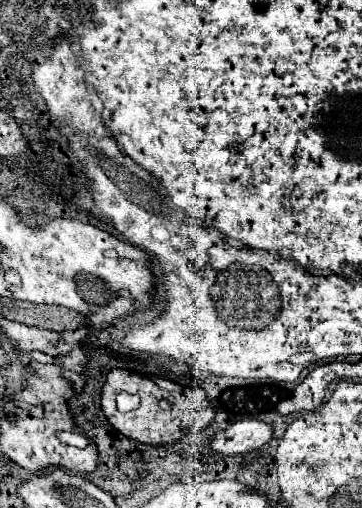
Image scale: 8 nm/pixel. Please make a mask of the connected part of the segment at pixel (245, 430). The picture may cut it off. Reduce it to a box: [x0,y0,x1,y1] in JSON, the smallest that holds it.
[209,419,273,455]

